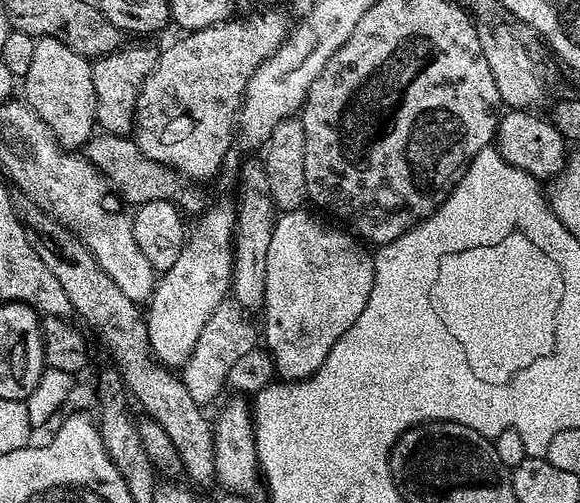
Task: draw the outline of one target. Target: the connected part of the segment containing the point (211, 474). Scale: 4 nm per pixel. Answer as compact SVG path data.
M27 206L24 222L34 238L38 256L56 273L56 281L64 293L68 293L73 314L79 315L88 326L102 335L114 363L119 367L120 378L129 394L138 398L146 415L163 427L178 453L181 470L187 477L202 487L214 485L217 480L216 457L214 456L214 428L206 420L203 408L192 401L192 393L173 370L159 365L150 352L148 325L143 308L117 287L116 281L104 273L94 260L94 255L85 243L64 223L47 215L41 207Z

